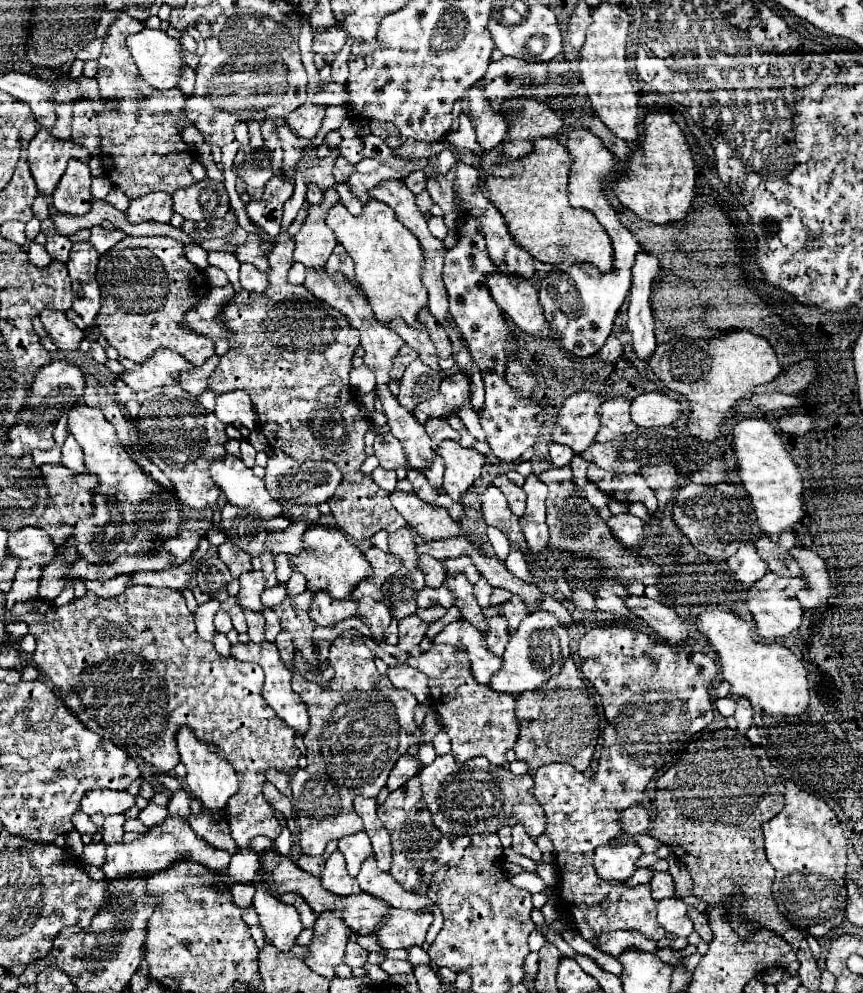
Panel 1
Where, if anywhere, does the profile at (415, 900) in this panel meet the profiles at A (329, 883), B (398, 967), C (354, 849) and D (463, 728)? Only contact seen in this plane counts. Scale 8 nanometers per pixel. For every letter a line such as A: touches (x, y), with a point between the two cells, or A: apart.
A: touches (358, 884)
B: apart
C: touches (363, 864)
D: apart

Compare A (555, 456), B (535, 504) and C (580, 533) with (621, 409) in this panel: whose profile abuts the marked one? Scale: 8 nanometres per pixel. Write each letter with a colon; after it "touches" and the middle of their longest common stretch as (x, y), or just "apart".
A: apart
B: apart
C: apart

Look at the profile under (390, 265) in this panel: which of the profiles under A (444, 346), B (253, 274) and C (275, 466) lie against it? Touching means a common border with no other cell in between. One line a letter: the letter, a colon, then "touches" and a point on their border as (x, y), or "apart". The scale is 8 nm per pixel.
A: touches (421, 321)
B: apart
C: apart

